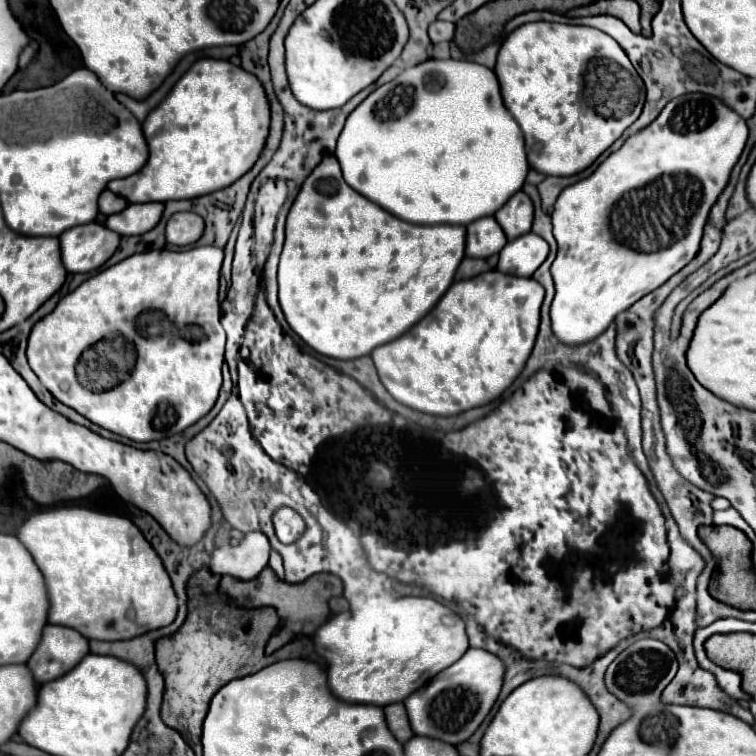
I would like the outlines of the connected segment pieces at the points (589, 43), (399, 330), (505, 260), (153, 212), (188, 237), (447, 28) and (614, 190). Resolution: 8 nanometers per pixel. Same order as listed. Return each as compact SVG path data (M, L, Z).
M529 22L529 24L523 24L523 26L519 26L519 28L515 28L511 34L509 34L509 40L505 38L505 42L501 44L501 50L499 50L499 56L497 56L497 66L495 66L495 74L497 74L497 78L499 78L499 84L501 84L501 96L503 96L503 102L505 102L505 106L507 106L507 110L511 112L513 110L513 118L517 120L517 124L521 126L521 130L523 130L523 136L525 136L525 148L527 148L527 160L529 160L529 166L533 168L533 170L537 170L537 172L543 172L543 174L547 174L547 176L573 176L573 174L579 174L579 172L583 172L585 168L589 168L621 134L623 134L623 130L625 128L629 128L635 120L637 120L637 116L641 114L641 108L643 108L643 100L645 100L645 90L643 90L643 80L639 78L639 74L631 74L631 72L619 72L619 70L615 70L615 68L611 68L611 76L615 78L615 76L623 76L623 78L627 78L627 82L631 84L631 86L635 86L635 90L633 90L633 100L631 100L631 110L627 112L627 114L623 114L623 116L619 116L619 118L603 118L601 114L597 114L591 106L587 106L587 102L581 98L581 86L583 86L583 72L587 70L587 66L589 66L589 62L591 60L595 60L595 58L603 58L603 62L607 60L607 64L609 64L609 58L627 58L625 54L623 54L623 50L621 50L621 46L609 36L609 34L605 34L605 32L601 32L601 30L597 30L597 28L589 28L589 26L571 26L571 24L555 24L555 22Z
M327 156L323 158L323 162L309 174L309 178L303 182L291 210L287 216L287 230L285 230L285 246L281 252L281 262L279 262L279 304L281 310L285 314L285 320L289 322L289 326L319 354L329 356L329 358L339 358L339 360L353 360L359 356L367 356L371 354L373 348L391 342L393 338L399 338L401 334L405 334L413 324L417 324L437 302L439 298L447 292L447 288L453 282L455 276L455 268L459 266L459 262L465 256L465 226L449 226L449 224L439 224L439 226L419 226L419 224L409 224L403 222L399 218L395 218L393 214L389 214L387 210L383 210L381 206L373 204L371 200L367 200L365 196L357 194L341 176L341 168L335 156Z
M529 232L507 242L499 252L497 270L513 276L531 276L545 262L547 254L549 244L541 236Z
M147 202L147 204L129 204L121 214L111 214L107 218L107 226L121 236L135 236L145 234L157 226L161 220L165 206L161 202Z
M177 212L169 218L167 228L165 228L165 236L167 236L169 244L187 246L187 244L193 244L201 238L203 228L205 228L205 222L199 214Z
M435 20L429 26L429 38L431 38L433 44L437 44L437 42L451 42L453 40L453 34L455 34L455 24L453 22Z
M685 94L671 100L645 130L631 134L589 178L567 186L559 194L553 210L553 234L559 252L551 266L557 290L551 304L551 322L559 342L577 346L597 338L617 314L657 290L695 258L709 212L727 186L747 136L745 120L721 100L705 94Z

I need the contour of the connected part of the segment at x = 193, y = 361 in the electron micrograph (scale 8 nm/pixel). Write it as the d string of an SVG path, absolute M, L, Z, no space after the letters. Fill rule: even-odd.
M197 246L197 248L191 248L191 250L185 250L185 252L171 252L171 250L151 250L151 252L145 252L145 254L133 254L125 260L121 260L119 264L115 266L109 266L107 270L101 270L99 274L91 276L89 280L85 280L77 290L73 290L71 294L67 294L59 304L57 308L47 314L45 318L41 318L33 330L31 330L31 336L29 336L29 346L27 346L27 358L29 358L29 366L31 370L39 376L41 384L63 404L67 404L69 408L77 410L81 416L85 416L87 420L91 420L93 424L101 426L101 428L107 428L119 436L125 436L129 440L135 440L135 442L151 442L151 440L161 440L165 436L173 436L173 434L179 434L183 432L187 426L195 424L199 418L203 418L215 404L217 396L219 396L219 388L221 388L221 366L223 366L223 352L225 352L225 330L219 322L219 270L221 270L221 262L223 262L223 250L221 248L215 248L215 246ZM75 364L77 364L77 374L129 374L131 368L131 376L121 382L119 386L111 388L111 390L105 390L105 392L89 392L85 390L79 382L77 382L77 376L75 376Z

